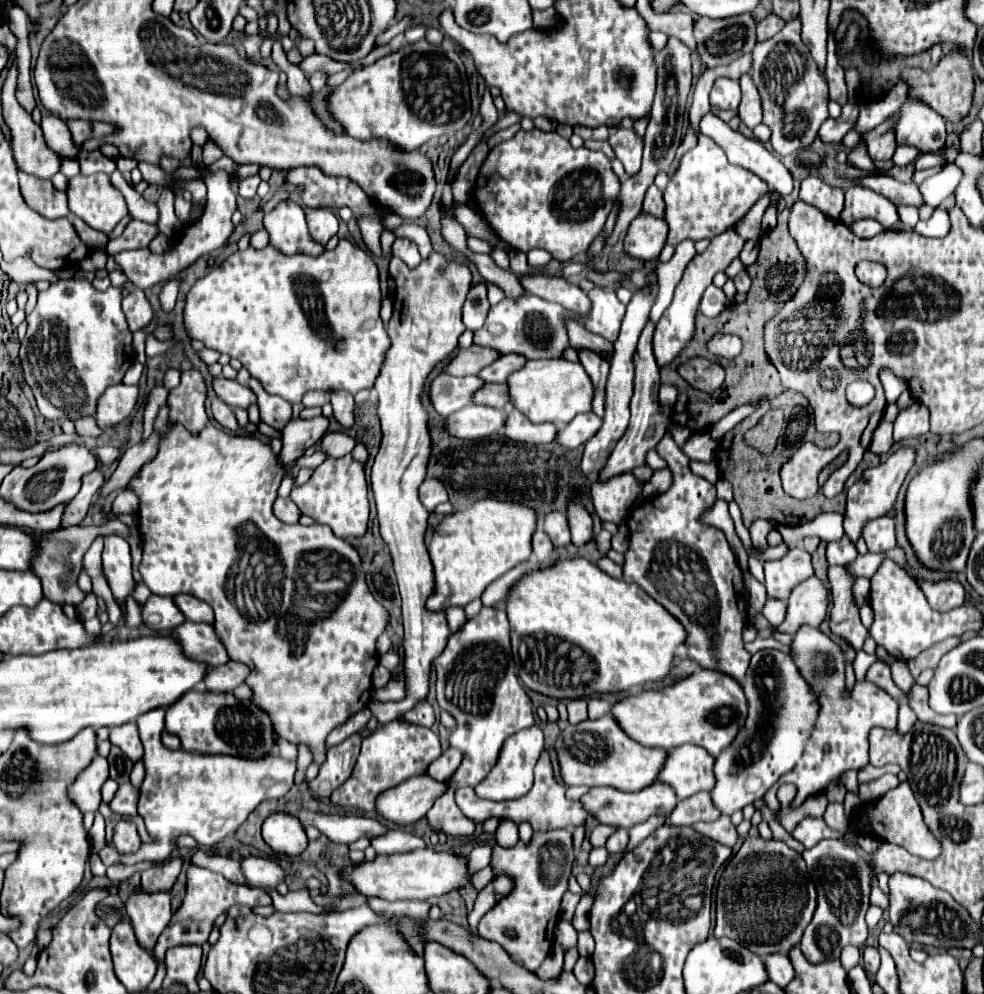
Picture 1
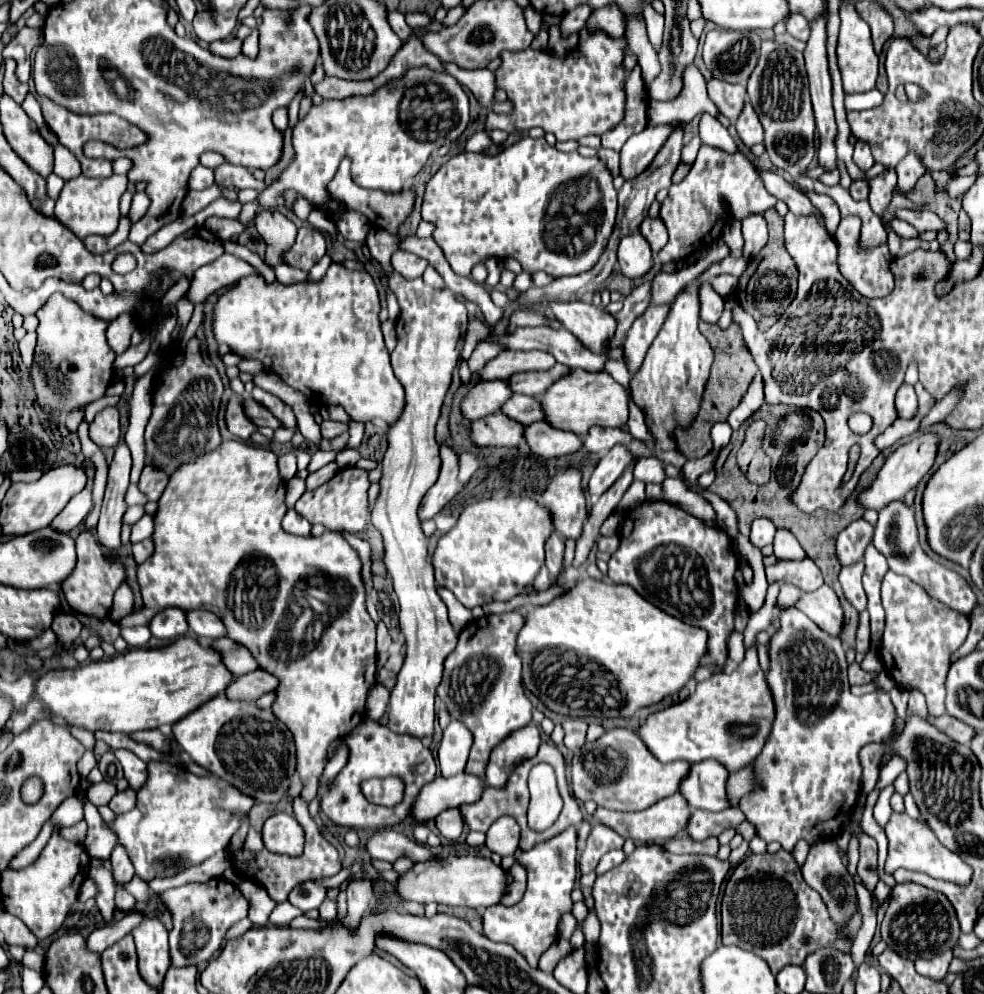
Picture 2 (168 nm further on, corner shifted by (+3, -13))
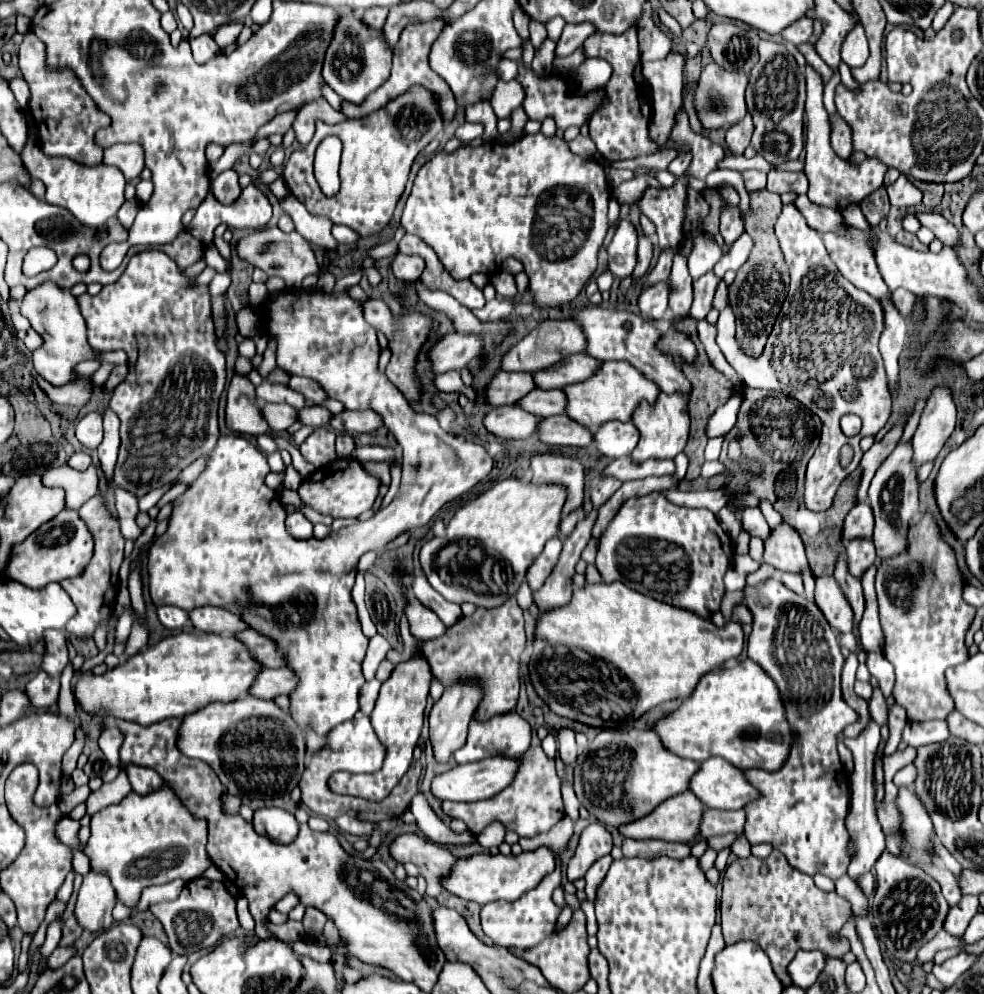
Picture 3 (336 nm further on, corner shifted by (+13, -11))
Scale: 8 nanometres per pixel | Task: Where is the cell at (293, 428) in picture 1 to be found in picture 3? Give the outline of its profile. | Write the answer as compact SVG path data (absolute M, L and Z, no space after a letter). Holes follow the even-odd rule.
M344 410L344 412L336 414L330 424L338 432L352 432L352 434L374 432L382 426L382 416L374 410L362 410L362 412Z

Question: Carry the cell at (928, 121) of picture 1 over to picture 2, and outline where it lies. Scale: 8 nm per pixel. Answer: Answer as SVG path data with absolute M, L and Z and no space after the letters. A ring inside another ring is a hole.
M908 152L904 156L904 160L900 160L900 164L896 166L896 174L898 174L898 186L902 188L902 192L912 190L912 186L916 184L916 180L926 172L922 160L914 154Z

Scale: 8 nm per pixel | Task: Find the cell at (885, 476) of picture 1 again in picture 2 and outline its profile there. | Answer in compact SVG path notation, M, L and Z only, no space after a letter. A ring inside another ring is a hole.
M920 432L916 434L912 440L904 442L902 446L898 446L884 462L884 466L880 468L876 480L858 494L858 504L864 510L876 510L880 512L882 508L886 508L890 502L902 500L906 496L908 490L916 488L918 482L924 478L924 474L932 468L934 458L936 458L936 450L938 450L938 438L930 432Z

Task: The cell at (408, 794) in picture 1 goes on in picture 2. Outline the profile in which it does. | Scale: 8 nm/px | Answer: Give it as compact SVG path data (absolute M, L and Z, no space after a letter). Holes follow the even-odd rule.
M466 772L452 778L438 776L418 792L416 802L410 808L410 816L416 822L428 822L448 808L456 808L464 802L476 802L482 790L484 782Z

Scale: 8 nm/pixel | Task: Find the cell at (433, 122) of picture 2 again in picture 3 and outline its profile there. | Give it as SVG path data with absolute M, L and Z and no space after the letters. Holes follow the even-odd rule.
M414 88L366 118L346 120L336 126L316 122L316 134L312 142L290 154L282 176L288 184L288 190L310 210L310 214L326 216L334 224L348 226L362 238L378 234L392 220L416 154L436 138L436 134L442 130L442 124L442 116L434 106L434 94L426 94L422 88ZM330 134L344 142L339 171L341 188L334 198L320 198L320 186L314 176L314 156L318 144Z

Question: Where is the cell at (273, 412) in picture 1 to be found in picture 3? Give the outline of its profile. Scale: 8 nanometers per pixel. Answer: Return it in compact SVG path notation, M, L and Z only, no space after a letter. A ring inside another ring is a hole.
M264 380L256 390L258 390L258 398L262 398L264 402L286 402L298 410L306 406L304 394L292 390L286 384L270 384Z

